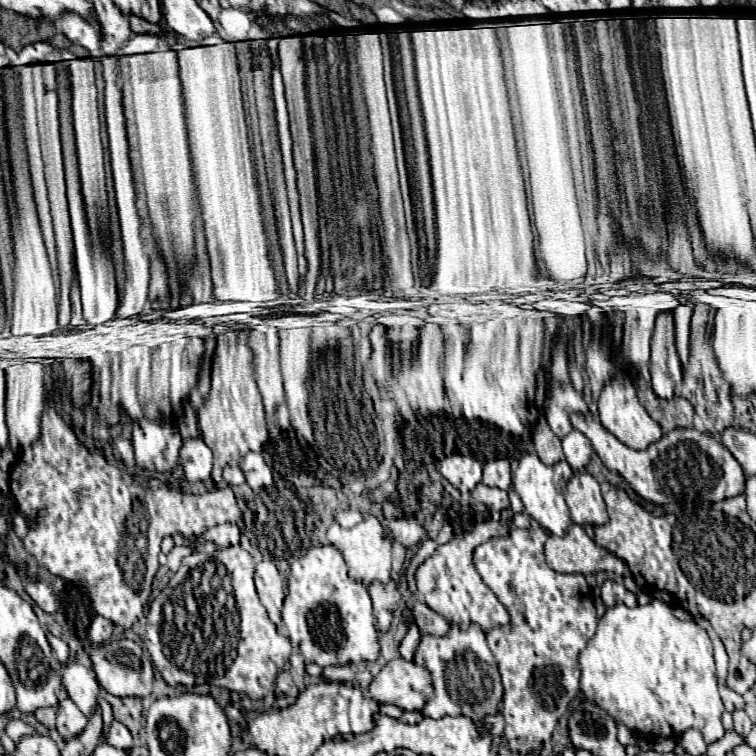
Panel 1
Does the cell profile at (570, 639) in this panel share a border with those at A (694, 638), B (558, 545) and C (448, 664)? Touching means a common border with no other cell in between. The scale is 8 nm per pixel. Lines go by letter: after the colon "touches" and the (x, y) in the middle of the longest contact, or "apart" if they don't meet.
A: touches (579, 659)
B: touches (553, 568)
C: touches (497, 668)

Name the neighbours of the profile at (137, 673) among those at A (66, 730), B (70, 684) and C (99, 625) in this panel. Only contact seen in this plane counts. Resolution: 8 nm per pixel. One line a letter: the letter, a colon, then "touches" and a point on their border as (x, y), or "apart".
A: apart
B: touches (95, 677)
C: touches (102, 644)

